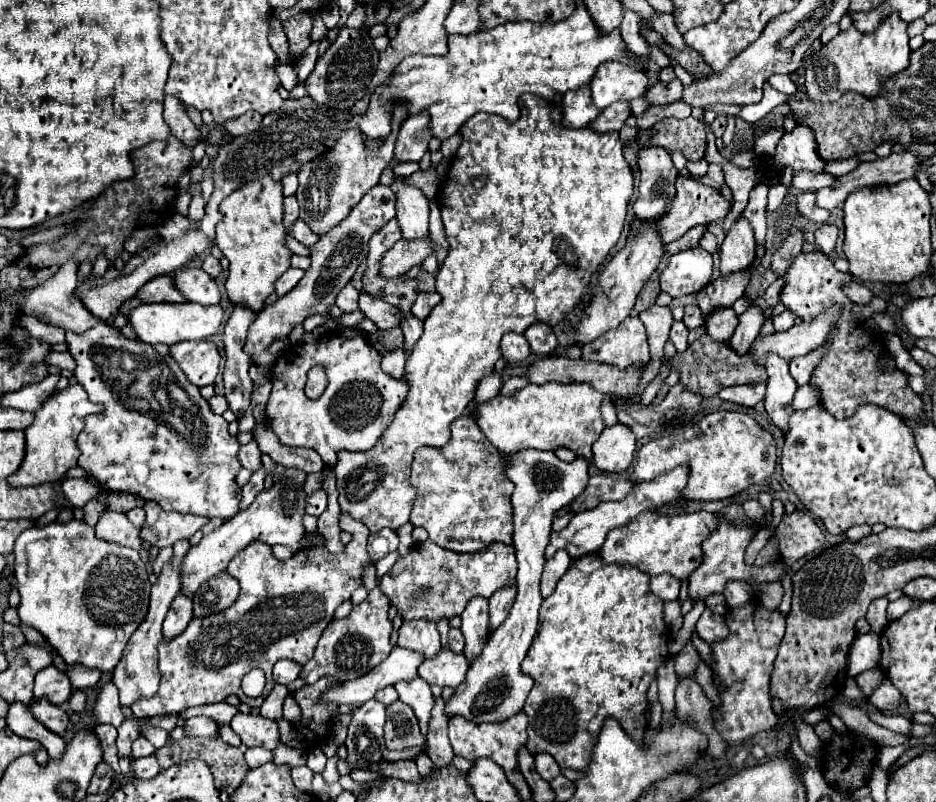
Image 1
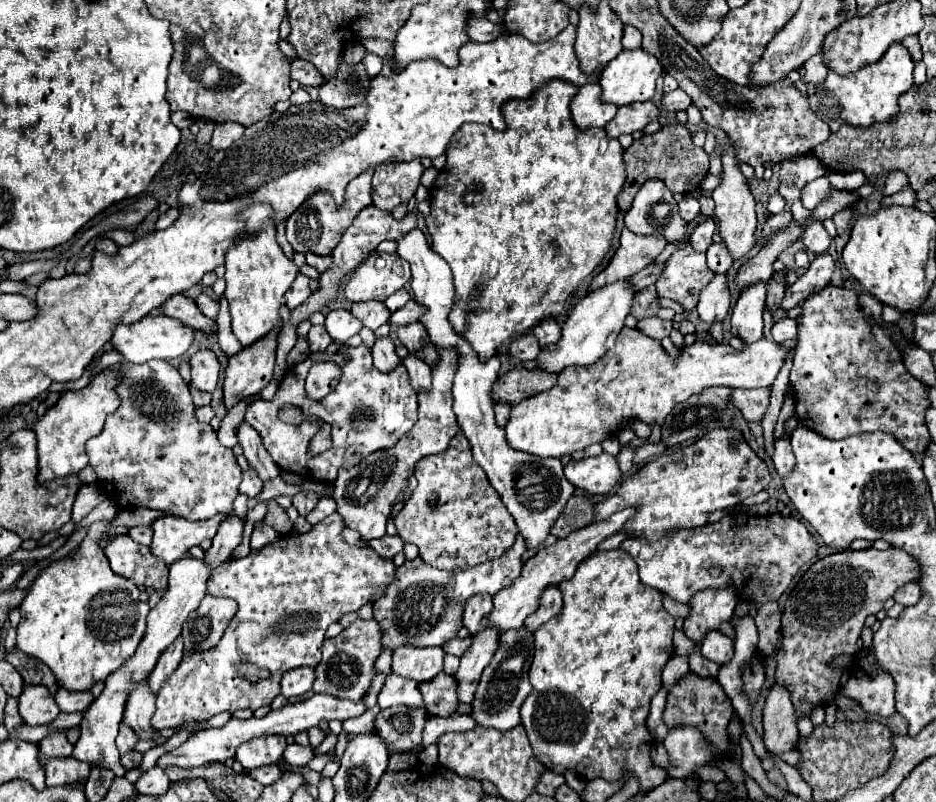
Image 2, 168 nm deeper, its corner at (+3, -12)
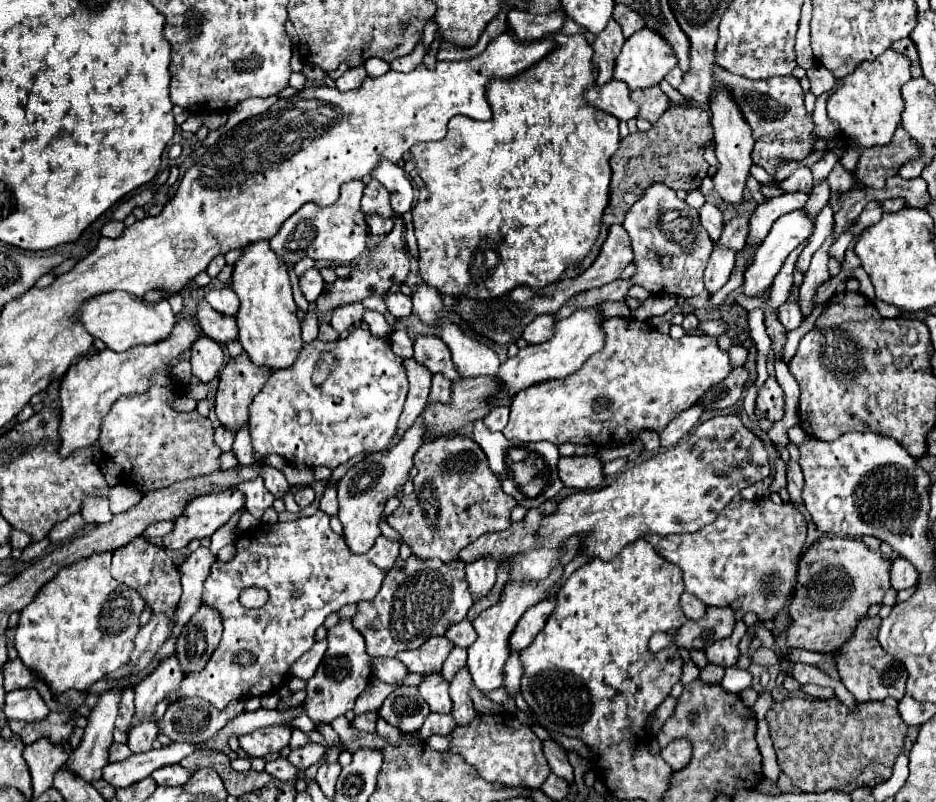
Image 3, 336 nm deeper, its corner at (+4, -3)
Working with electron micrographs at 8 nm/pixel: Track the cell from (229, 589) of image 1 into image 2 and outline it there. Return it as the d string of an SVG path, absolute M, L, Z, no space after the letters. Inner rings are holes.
M203 597L201 605L183 625L183 643L185 653L213 649L223 637L229 621L237 613L237 603L223 597Z

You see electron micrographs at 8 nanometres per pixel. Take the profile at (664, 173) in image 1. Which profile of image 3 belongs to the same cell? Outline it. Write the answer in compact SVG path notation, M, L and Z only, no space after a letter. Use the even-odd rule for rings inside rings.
M660 182L650 184L642 192L640 200L636 200L632 204L632 208L628 210L624 228L630 234L632 248L634 248L634 262L636 262L636 274L632 276L634 284L638 284L654 294L668 292L678 298L692 298L704 290L702 274L704 274L704 268L712 254L714 242L710 240L706 230L700 226L698 212L694 208L690 208L688 204L684 204L684 200L680 200L672 188L668 188L666 184L660 184ZM666 210L686 212L688 214L686 224L674 226L670 230L662 230L658 226L658 220Z

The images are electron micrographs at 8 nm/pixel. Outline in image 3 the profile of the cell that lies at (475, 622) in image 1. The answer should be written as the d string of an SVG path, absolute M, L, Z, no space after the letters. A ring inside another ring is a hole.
M480 558L466 566L468 590L474 600L486 596L492 590L496 582L496 570L498 570L498 562L494 562L492 558Z

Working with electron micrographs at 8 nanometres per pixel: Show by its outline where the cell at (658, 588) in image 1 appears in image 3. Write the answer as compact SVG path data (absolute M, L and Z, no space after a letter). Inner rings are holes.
M688 592L682 594L680 606L682 606L682 612L686 614L686 618L690 618L690 620L698 620L706 612L706 604L702 604L696 596L690 596Z

